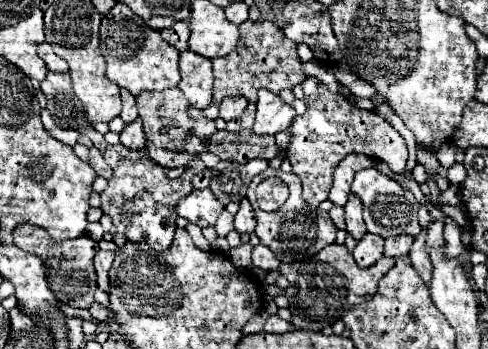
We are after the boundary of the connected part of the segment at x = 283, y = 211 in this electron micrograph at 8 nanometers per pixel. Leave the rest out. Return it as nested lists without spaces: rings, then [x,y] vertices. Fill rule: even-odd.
[[[265,169],[263,173],[255,176],[251,181],[246,197],[253,205],[255,213],[257,213],[257,229],[255,235],[261,239],[261,243],[265,247],[269,247],[273,251],[273,255],[281,261],[281,263],[293,263],[293,261],[305,261],[313,255],[317,255],[325,245],[335,243],[335,225],[329,219],[327,211],[321,211],[317,207],[311,207],[307,201],[303,201],[301,197],[301,179],[295,173],[283,173],[281,169]],[[265,177],[279,177],[287,183],[289,187],[289,199],[283,203],[283,207],[275,213],[265,213],[259,209],[255,197],[255,189],[257,185],[265,179]]]

